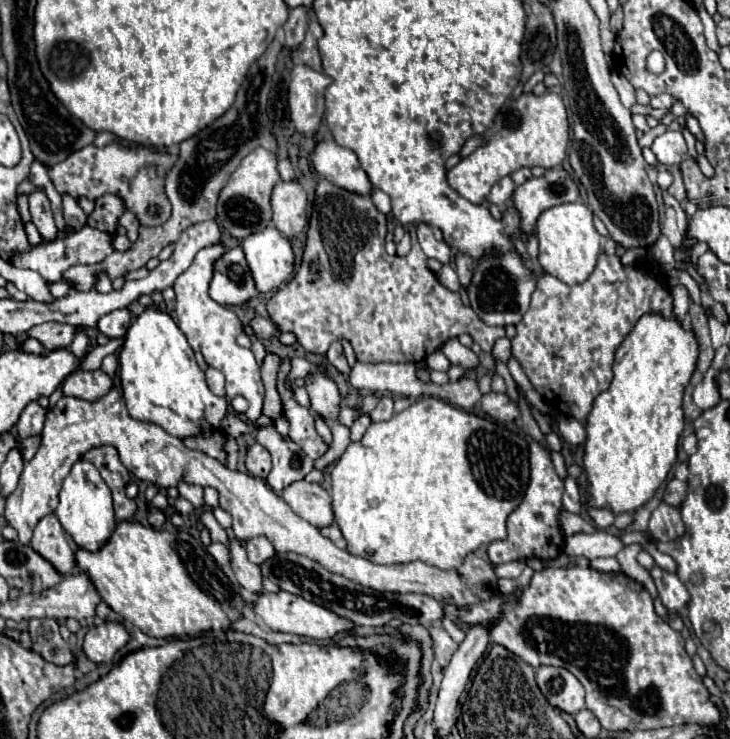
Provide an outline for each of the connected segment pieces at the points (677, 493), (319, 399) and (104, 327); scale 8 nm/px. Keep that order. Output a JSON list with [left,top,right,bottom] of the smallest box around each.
[[664,478,688,508],[304,370,340,420],[98,308,132,338]]

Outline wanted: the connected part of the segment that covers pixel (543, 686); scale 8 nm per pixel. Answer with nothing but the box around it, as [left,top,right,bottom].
[536,666,584,714]

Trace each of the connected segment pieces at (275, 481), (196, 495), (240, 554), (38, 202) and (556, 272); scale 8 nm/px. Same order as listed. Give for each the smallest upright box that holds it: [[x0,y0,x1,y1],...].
[[256,424,314,494],[178,482,204,508],[228,538,262,594],[28,192,56,240],[536,202,600,286]]

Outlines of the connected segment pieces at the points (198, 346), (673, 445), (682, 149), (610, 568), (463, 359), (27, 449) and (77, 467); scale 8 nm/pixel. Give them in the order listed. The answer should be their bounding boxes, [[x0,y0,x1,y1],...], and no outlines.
[[174,246,264,421],[584,314,698,514],[652,130,690,166],[590,558,620,572],[440,338,480,372],[20,436,40,460],[56,460,116,552]]

